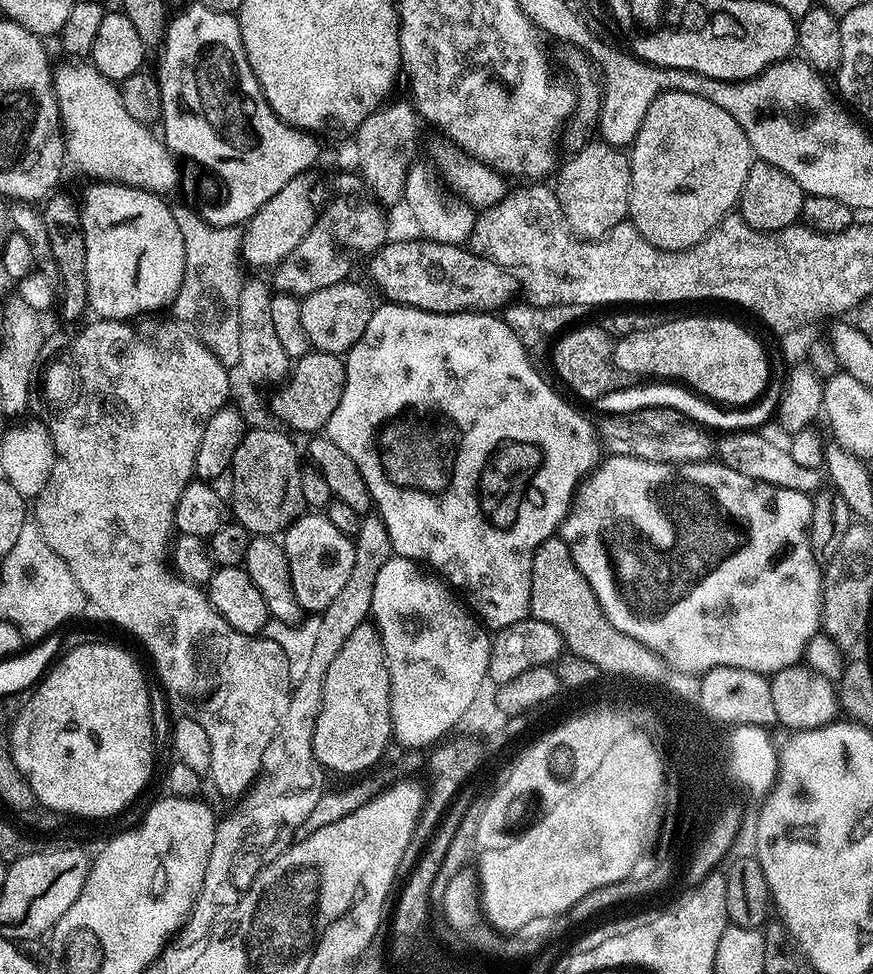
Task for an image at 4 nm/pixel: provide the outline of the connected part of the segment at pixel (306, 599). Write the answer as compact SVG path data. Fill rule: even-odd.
M306 512L285 529L282 543L290 563L291 586L301 611L319 614L338 596L355 565L353 539L348 537L322 512Z

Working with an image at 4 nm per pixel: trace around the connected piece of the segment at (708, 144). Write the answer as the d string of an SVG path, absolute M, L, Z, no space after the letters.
M689 92L658 94L654 102L650 102L650 110L646 110L646 118L642 118L642 126L630 145L628 220L655 248L667 252L693 248L739 205L753 159L754 153L742 126L738 126L722 106Z

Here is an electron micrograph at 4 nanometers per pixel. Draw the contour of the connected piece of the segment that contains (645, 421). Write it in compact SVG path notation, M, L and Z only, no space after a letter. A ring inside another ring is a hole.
M634 410L627 416L608 416L606 422L608 425L604 432L602 428L602 436L606 441L607 451L613 456L642 458L646 462L663 464L702 464L711 461L718 452L717 441L712 441L713 433L688 416L683 416L678 410Z

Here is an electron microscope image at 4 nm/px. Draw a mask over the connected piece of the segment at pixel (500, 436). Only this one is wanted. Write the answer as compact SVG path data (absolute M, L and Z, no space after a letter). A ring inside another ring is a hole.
M384 302L373 311L370 322L354 347L346 353L346 382L338 410L330 414L326 435L332 439L358 468L375 515L386 528L391 551L427 566L437 577L443 578L463 599L469 609L489 629L514 626L514 622L529 619L530 578L534 554L542 542L557 535L582 481L602 459L602 444L598 432L580 412L575 412L542 377L536 373L533 357L518 342L499 315L484 310L467 312L427 312L421 308L407 308L404 304Z

